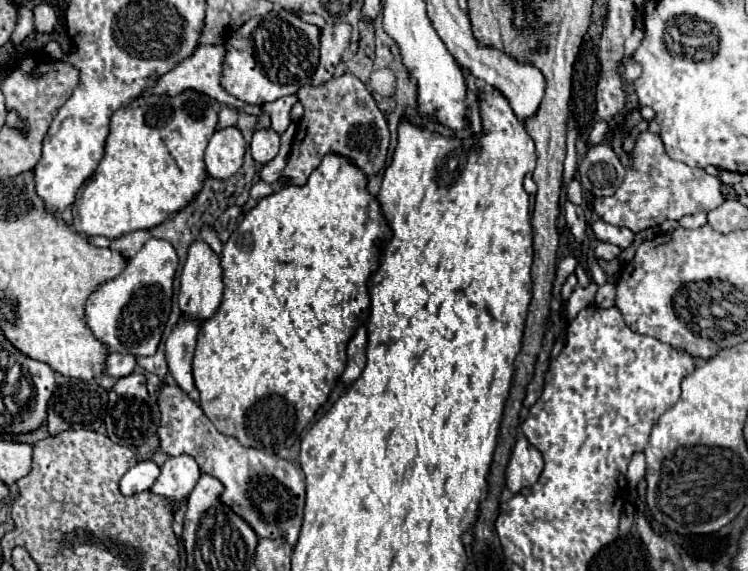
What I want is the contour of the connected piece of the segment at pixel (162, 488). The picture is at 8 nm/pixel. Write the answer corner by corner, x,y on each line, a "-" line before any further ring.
188,455
168,457
166,463
162,465
160,477
156,479
150,491
180,503
184,497
190,495
198,479
200,479
200,469
194,457
188,457

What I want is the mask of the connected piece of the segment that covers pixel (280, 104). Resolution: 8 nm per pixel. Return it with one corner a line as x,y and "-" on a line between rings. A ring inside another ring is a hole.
290,95
290,97
280,97
270,105
264,105
264,111
272,117
272,127
278,133
284,133
286,127
290,125
290,109
294,103
296,103
296,95

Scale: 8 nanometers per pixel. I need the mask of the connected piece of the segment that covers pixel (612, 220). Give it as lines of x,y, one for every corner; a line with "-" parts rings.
650,131
640,133
634,147
634,163
628,169
620,189
612,197
602,197
594,201
596,215
616,227
626,227
634,233
660,225
666,219
680,219
684,215
694,215
700,211
716,209
724,197
720,193
720,179
708,175
700,167
688,167
686,163
674,161
666,155
662,139

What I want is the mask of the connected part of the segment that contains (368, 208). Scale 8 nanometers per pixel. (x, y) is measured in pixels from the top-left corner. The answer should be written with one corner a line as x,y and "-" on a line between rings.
338,153
324,155
324,159
310,173
304,185
294,185
294,183
280,185
280,189
260,199
258,205
244,215
242,223
236,227
236,231
230,235
228,243
222,249
220,267
222,267
222,279
224,279
224,299
216,315
202,323
198,333
194,363
192,363
194,381
200,391
200,407
220,433
236,437
242,445
248,445
266,453
278,453
280,449
294,445
294,441
300,437
304,427
312,421
316,411
322,407
322,403
326,403
332,387
336,385
338,377
346,367
346,345
352,339
354,331
364,323
362,317
366,317
366,311
370,309
366,283
368,283
368,277
376,273
376,267
380,265
382,235
384,235
384,241
388,241
392,237
392,229
384,221
384,213
380,209
378,199
368,193
368,177
364,175
362,169
356,169
356,165
348,161
348,157
340,157

